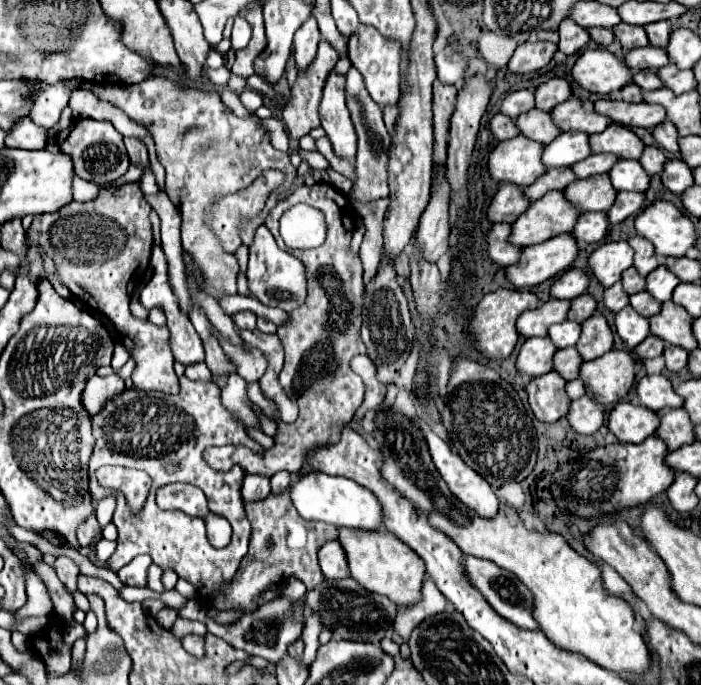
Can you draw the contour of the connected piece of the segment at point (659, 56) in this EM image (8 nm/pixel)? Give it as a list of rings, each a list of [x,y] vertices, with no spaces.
[[[646,46],[646,48],[636,48],[630,50],[626,56],[626,64],[630,66],[632,72],[650,68],[650,70],[660,70],[662,66],[666,66],[670,62],[668,54],[664,48],[656,48],[656,46]]]

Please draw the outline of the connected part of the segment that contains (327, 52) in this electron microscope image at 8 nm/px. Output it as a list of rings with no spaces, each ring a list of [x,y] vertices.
[[[320,40],[316,60],[304,74],[298,74],[298,80],[292,88],[292,98],[282,110],[282,120],[288,128],[290,138],[298,140],[320,124],[318,102],[322,100],[322,86],[326,84],[326,78],[336,62],[338,52],[334,52],[334,48],[326,40]]]

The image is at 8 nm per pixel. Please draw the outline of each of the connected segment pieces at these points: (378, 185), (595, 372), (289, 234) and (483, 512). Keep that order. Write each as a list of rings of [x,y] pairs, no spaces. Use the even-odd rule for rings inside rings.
[[[350,68],[346,74],[346,104],[352,114],[352,122],[358,134],[358,156],[356,156],[356,174],[358,180],[354,184],[354,200],[370,202],[376,198],[384,198],[390,194],[388,186],[388,150],[390,150],[390,134],[382,122],[382,108],[370,98],[364,80],[356,68]]]
[[[610,350],[596,360],[584,362],[580,378],[586,384],[586,392],[598,404],[616,404],[634,386],[636,360],[626,350]]]
[[[308,204],[292,206],[282,214],[280,234],[288,248],[318,248],[326,240],[324,214]]]
[[[426,426],[422,428],[422,432],[428,440],[432,460],[436,464],[440,476],[448,484],[450,492],[460,502],[464,502],[468,508],[478,512],[480,516],[492,518],[500,504],[498,504],[490,484],[480,474],[476,474],[470,466],[466,466],[464,460],[456,452],[452,452],[450,446],[442,438],[438,438]]]

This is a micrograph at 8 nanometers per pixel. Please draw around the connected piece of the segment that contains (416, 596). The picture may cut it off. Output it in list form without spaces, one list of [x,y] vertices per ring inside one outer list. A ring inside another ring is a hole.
[[[338,528],[338,542],[342,544],[350,576],[360,582],[366,590],[374,590],[376,594],[388,596],[398,606],[408,606],[420,600],[420,588],[424,578],[424,562],[406,546],[398,542],[394,534],[386,530],[374,530],[374,534],[366,534],[366,530],[342,530]]]

